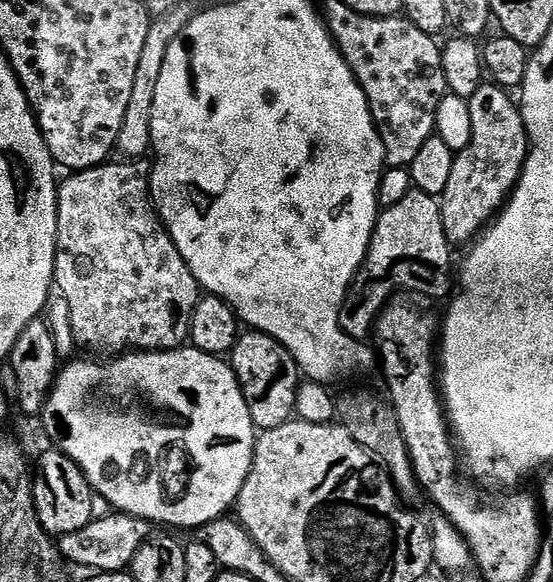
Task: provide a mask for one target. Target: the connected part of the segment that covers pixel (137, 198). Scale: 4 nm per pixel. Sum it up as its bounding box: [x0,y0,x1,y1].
[55,160,203,352]

